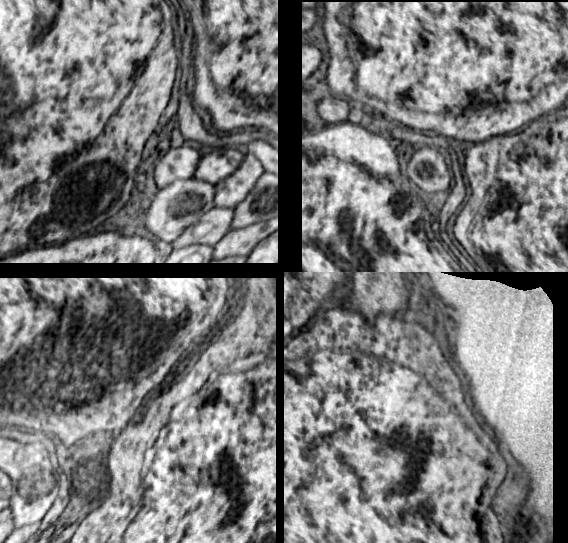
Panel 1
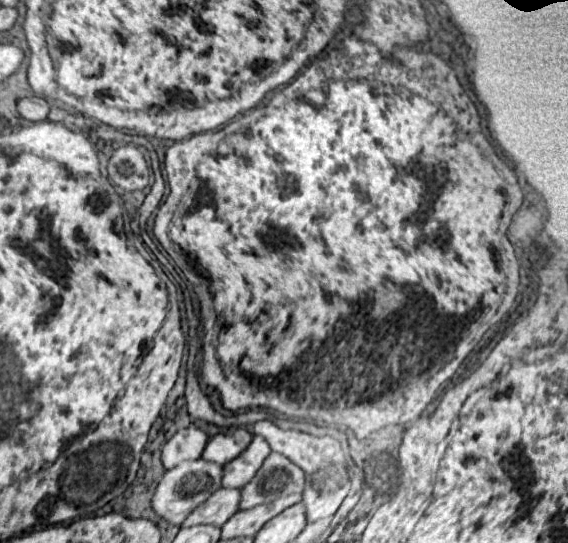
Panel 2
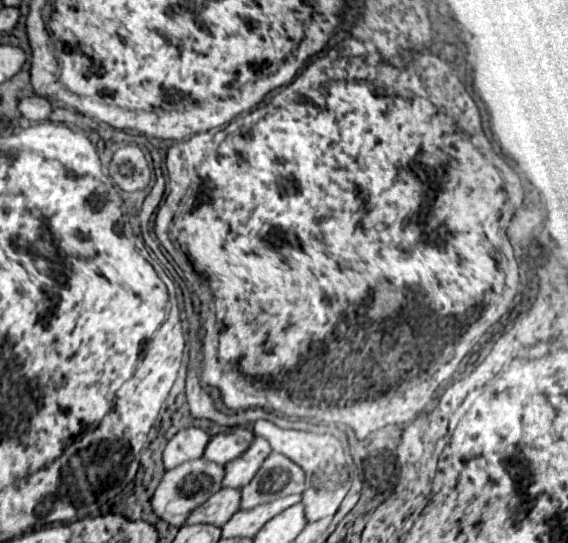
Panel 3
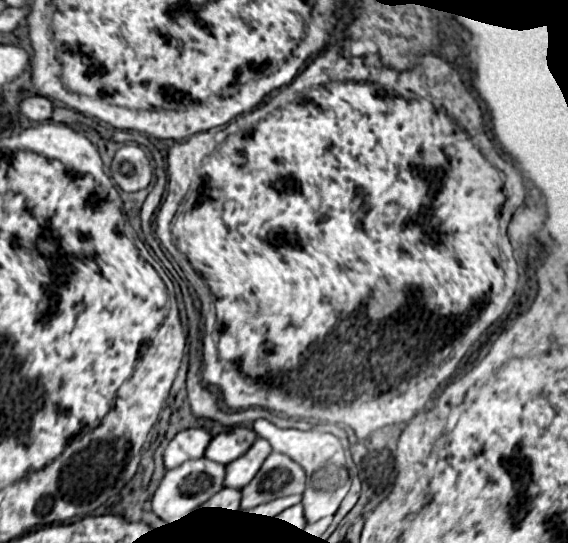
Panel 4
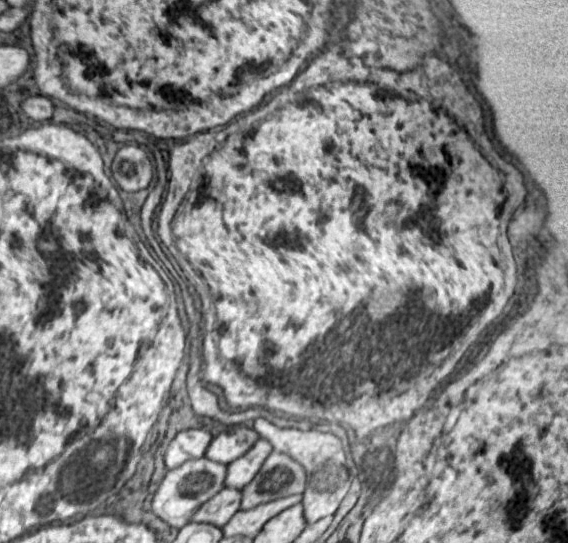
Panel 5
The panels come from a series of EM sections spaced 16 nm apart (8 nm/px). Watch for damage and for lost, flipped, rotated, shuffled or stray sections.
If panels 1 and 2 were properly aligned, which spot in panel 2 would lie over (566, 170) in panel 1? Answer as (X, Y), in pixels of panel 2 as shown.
(264, 168)

